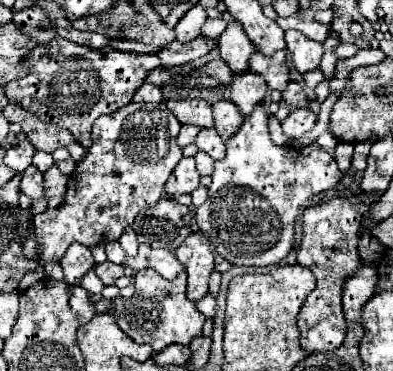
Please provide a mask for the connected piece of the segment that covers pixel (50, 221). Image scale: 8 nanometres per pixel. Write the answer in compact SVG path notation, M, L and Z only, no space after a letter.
M127 103L125 107L117 109L115 113L111 115L103 115L101 119L97 119L93 123L93 131L91 131L91 147L87 149L87 153L83 155L83 159L75 165L73 173L69 175L69 183L67 183L67 193L65 193L65 201L57 207L57 209L45 209L43 213L35 213L33 217L33 225L35 225L35 235L37 235L37 251L39 251L39 257L43 263L49 263L49 261L61 261L61 257L65 255L69 243L81 243L85 247L93 247L93 245L99 245L99 243L107 243L107 241L117 241L121 237L121 233L125 231L125 227L129 227L133 223L133 219L141 213L141 209L147 209L147 207L153 207L161 195L163 195L163 187L165 187L165 181L169 179L169 175L173 173L175 165L179 163L179 159L183 157L181 153L181 147L177 147L177 133L181 129L181 123L177 121L177 117L165 107L165 103L157 103L157 107L153 107L151 103Z

